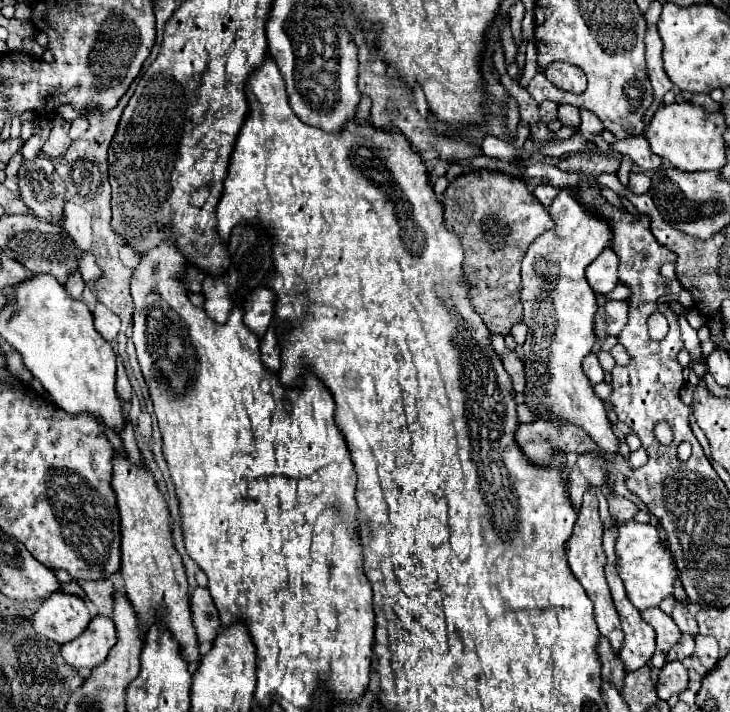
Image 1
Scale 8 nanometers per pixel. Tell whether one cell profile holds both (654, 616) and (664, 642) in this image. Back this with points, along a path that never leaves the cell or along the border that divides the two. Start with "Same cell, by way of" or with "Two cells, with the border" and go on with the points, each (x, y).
Same cell, by way of (661, 629)

